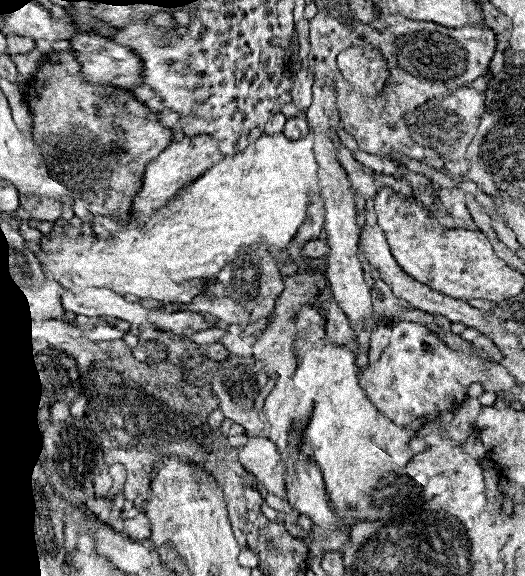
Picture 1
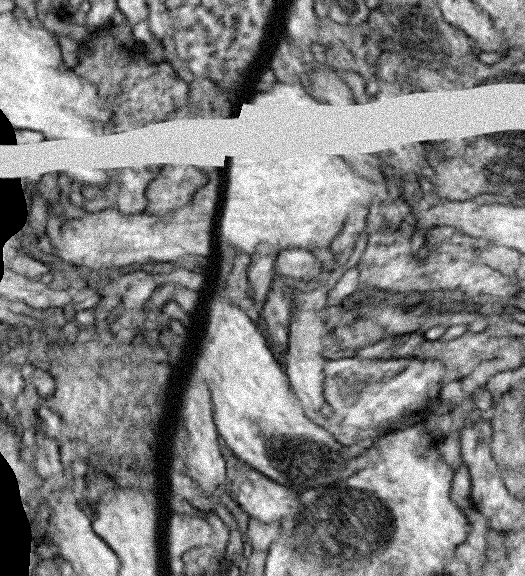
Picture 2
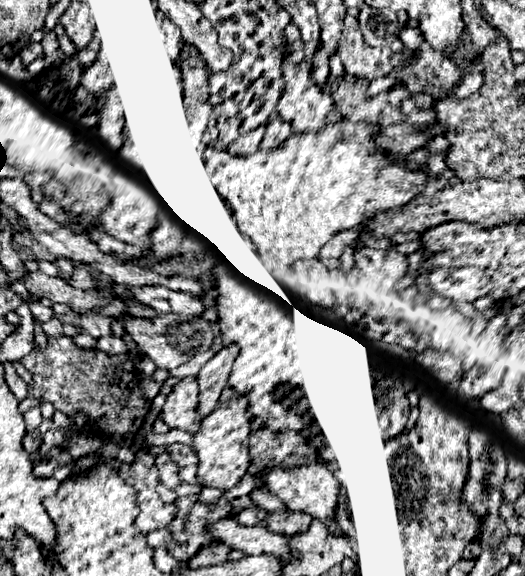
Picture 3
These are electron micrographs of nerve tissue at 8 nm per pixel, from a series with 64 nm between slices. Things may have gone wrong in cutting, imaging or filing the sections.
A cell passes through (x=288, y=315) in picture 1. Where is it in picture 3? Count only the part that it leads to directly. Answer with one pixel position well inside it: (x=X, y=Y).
(x=223, y=435)

